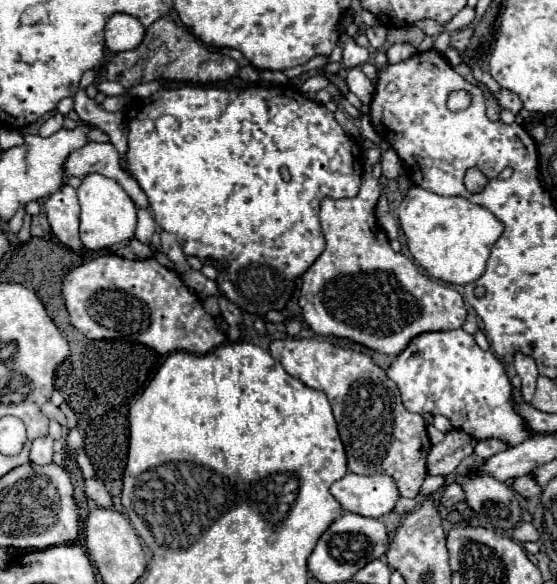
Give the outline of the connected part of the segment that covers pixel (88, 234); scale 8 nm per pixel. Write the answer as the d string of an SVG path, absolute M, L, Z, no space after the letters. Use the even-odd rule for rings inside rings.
M98 172L86 174L76 192L78 192L80 206L82 206L80 240L82 240L84 248L100 250L100 248L108 248L108 246L118 244L118 242L126 242L134 236L136 206L134 206L132 198L124 192L124 188L114 178L102 176Z

